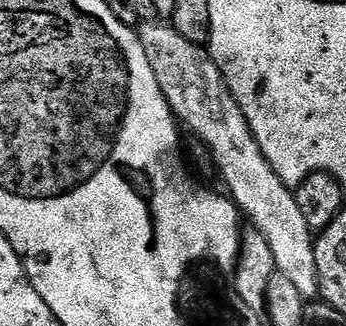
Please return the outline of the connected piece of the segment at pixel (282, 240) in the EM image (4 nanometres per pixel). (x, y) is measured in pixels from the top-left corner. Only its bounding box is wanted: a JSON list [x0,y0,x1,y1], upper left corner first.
[138,22,319,302]

